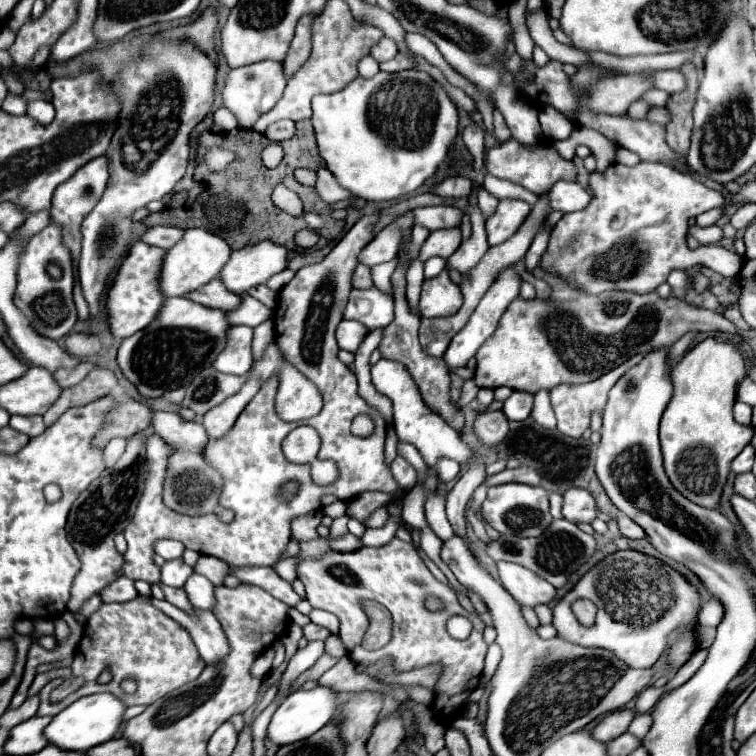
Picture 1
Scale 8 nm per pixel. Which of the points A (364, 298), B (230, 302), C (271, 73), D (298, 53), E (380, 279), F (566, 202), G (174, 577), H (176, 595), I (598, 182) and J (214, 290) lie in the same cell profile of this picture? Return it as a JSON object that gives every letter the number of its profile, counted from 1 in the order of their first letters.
{"A":1,"B":2,"C":3,"D":4,"E":5,"F":6,"G":7,"H":8,"I":9,"J":2}

